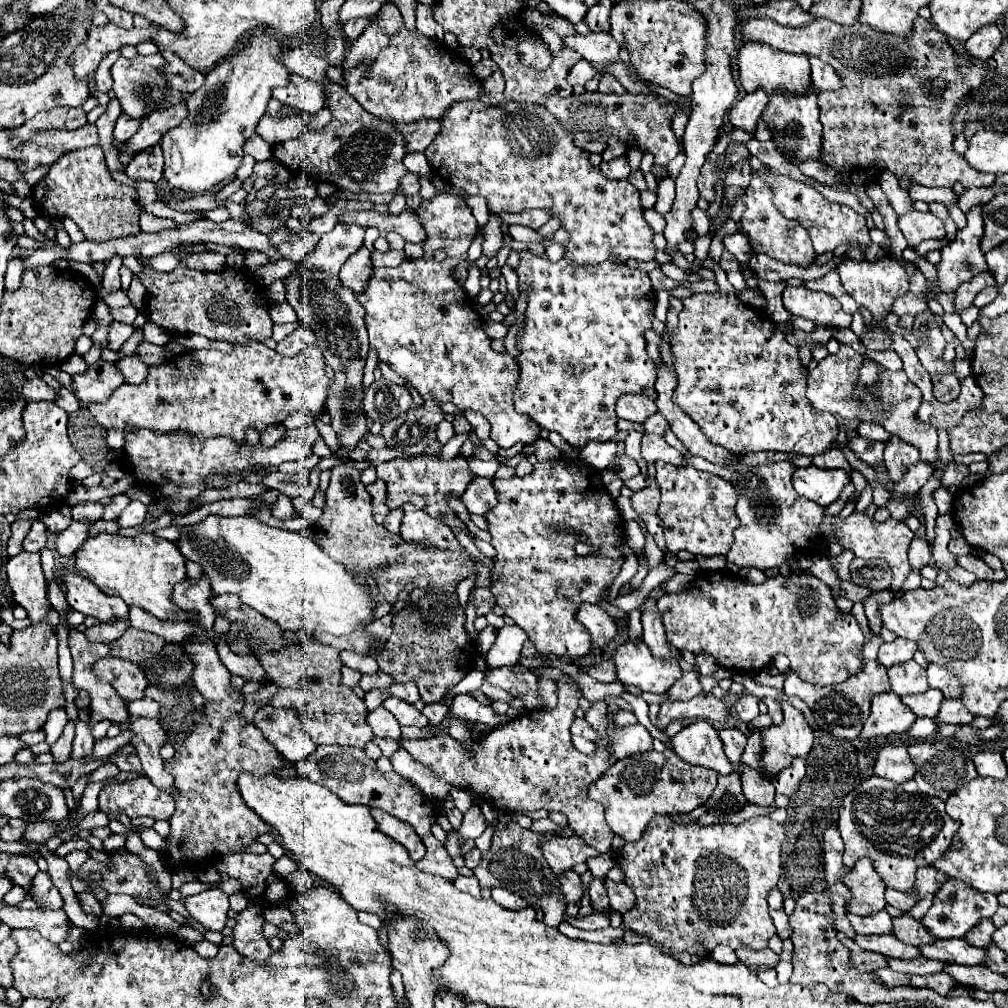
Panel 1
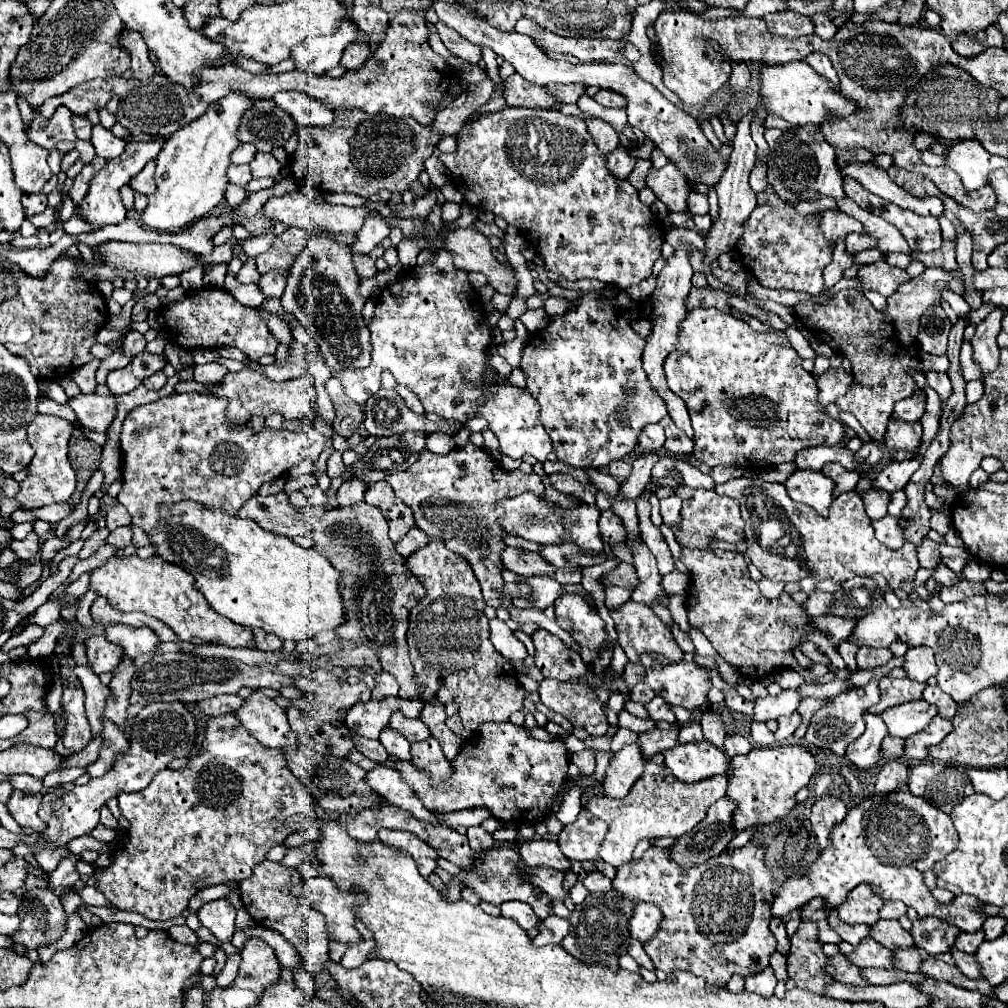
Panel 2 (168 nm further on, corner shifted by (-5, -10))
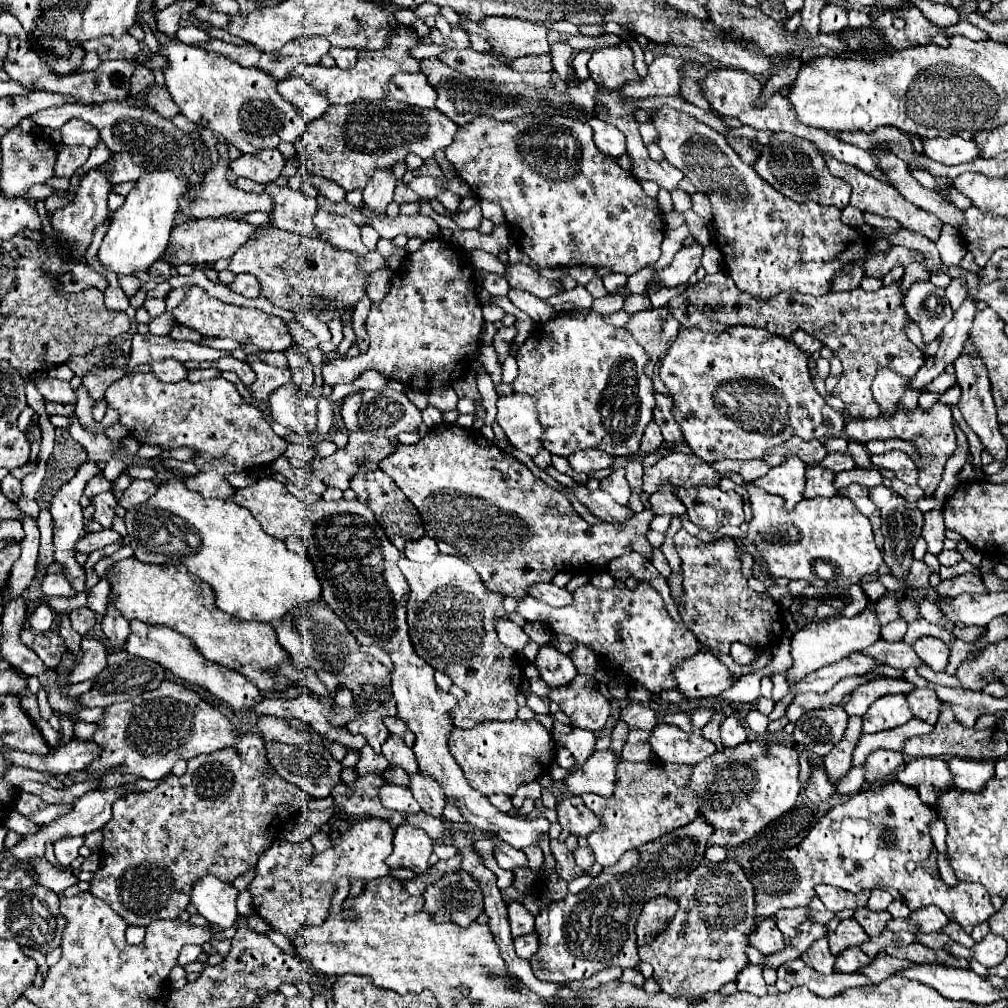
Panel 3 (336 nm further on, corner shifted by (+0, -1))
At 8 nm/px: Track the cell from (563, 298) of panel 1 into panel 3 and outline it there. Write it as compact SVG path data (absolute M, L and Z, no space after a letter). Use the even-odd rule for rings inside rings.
M561 313L537 325L531 337L519 347L519 375L513 381L513 391L535 399L543 425L543 449L551 455L569 457L575 451L593 447L613 457L631 457L639 451L643 429L653 419L653 383L643 373L647 361L645 349L627 331L607 325L601 315L589 313L585 317L573 317Z

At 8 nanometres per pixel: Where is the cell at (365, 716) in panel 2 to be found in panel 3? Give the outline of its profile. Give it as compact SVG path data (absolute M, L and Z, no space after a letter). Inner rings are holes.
M391 697L377 711L365 711L361 721L349 723L347 731L351 735L363 735L367 739L367 745L371 745L375 753L381 753L381 745L389 737L389 731L383 723L383 718L385 715L395 715L395 713L397 713L395 699Z

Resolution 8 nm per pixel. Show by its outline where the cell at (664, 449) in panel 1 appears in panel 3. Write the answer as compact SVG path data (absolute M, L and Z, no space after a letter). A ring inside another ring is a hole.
M615 469L607 479L603 479L601 489L607 491L615 499L615 503L619 503L619 505L627 505L629 495L631 495L631 489L625 481L625 471L623 469Z

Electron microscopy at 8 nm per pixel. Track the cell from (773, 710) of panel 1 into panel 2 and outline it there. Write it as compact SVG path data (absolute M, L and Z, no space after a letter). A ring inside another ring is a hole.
M790 714L784 718L778 718L778 730L776 730L776 740L784 742L786 738L790 738L794 734L794 730L800 724L800 716L798 714Z

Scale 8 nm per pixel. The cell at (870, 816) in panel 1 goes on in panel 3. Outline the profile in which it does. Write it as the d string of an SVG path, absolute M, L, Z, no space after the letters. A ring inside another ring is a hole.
M891 781L869 791L853 795L849 801L829 809L807 837L789 849L761 851L747 873L755 885L755 915L765 919L773 917L785 907L807 907L815 895L813 887L827 883L851 893L875 887L893 887L905 899L909 911L937 905L951 921L957 921L965 933L971 933L975 925L987 921L995 909L989 901L989 893L977 885L959 881L949 887L941 877L923 869L923 861L931 851L929 823L935 819L935 811L919 801L917 789Z

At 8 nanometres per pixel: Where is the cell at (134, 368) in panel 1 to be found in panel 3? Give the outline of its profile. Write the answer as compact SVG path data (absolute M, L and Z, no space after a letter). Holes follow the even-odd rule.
M163 359L163 361L155 361L153 365L153 373L165 381L165 383L177 383L177 381L183 381L187 379L189 375L189 369L179 363L179 361L173 361L173 359Z

